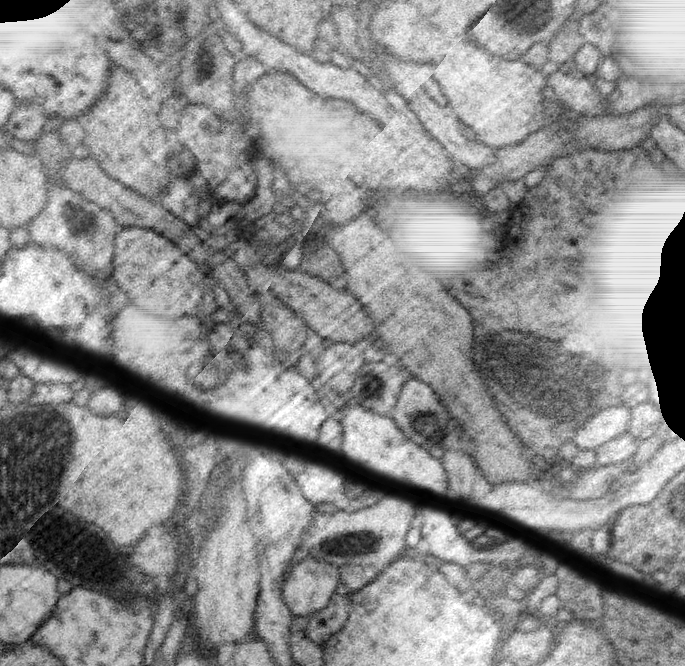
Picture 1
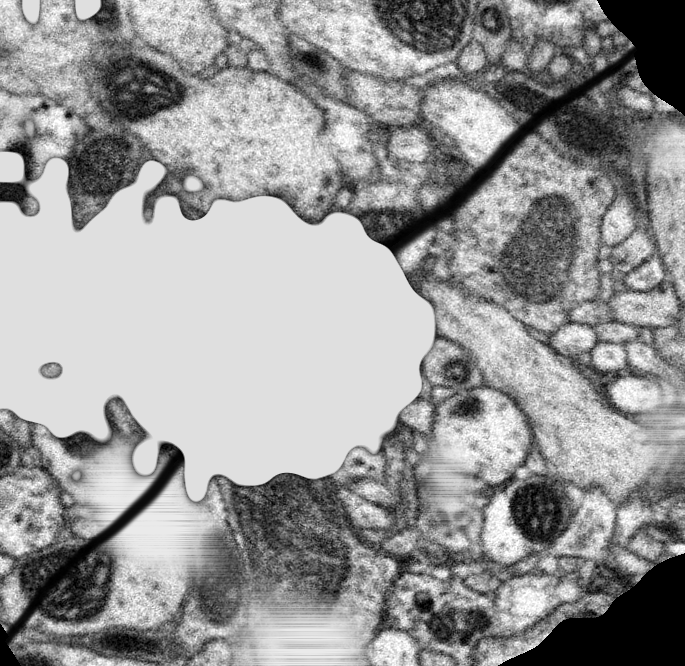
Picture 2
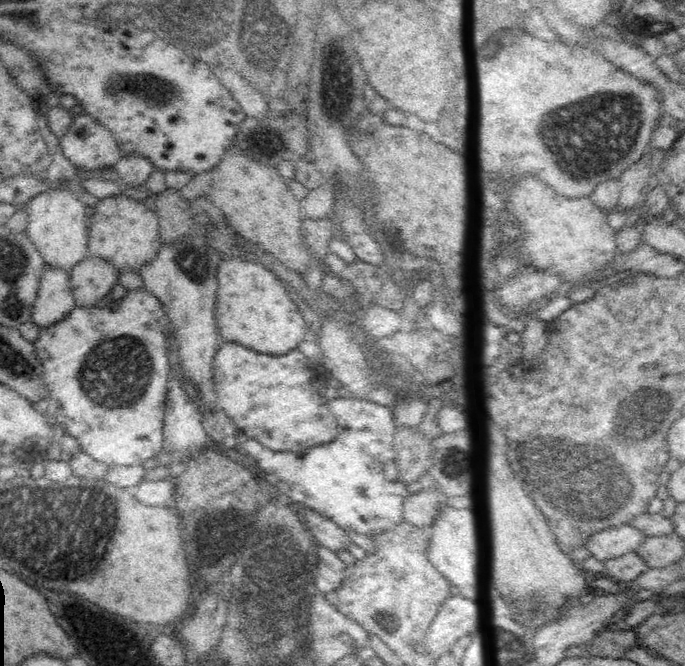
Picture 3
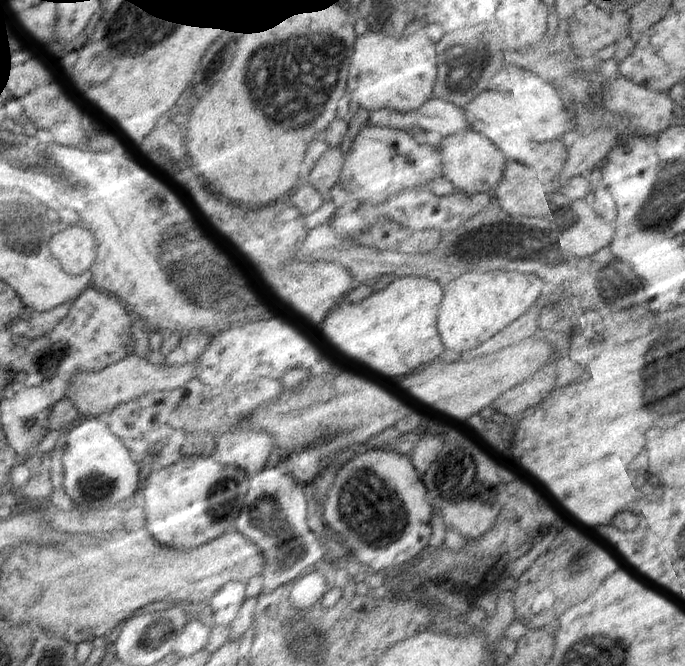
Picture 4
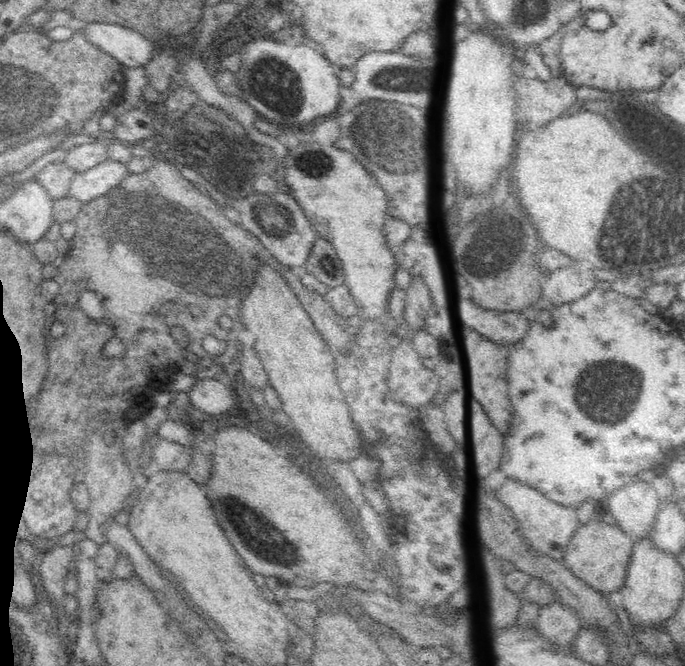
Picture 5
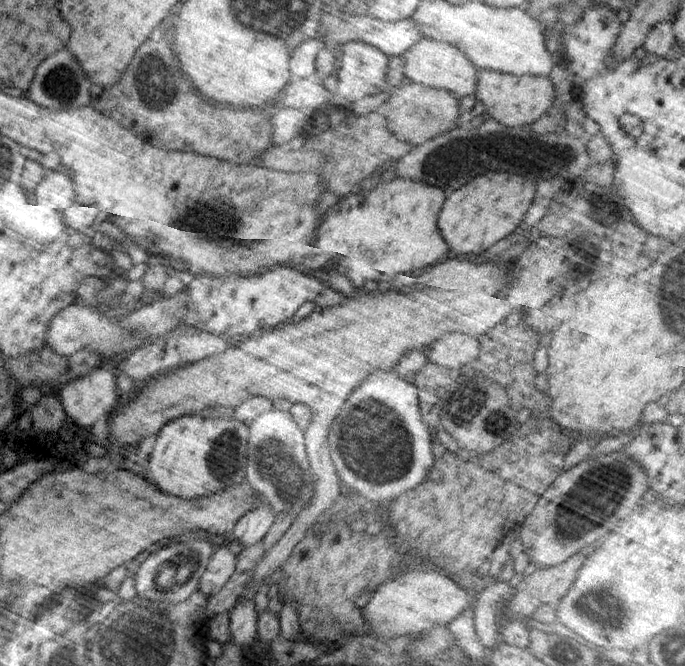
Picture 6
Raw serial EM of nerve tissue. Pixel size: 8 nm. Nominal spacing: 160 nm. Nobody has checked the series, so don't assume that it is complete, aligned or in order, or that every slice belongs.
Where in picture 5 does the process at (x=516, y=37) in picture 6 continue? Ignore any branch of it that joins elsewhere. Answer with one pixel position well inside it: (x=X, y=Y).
(x=654, y=582)

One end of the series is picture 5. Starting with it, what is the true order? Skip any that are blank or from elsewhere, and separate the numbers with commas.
5, 1, 3, 2, 4, 6

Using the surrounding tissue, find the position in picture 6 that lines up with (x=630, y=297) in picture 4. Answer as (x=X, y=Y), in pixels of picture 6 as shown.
(x=631, y=227)

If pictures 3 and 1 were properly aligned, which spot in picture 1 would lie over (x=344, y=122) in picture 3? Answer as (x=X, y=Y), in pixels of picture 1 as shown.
(x=221, y=67)

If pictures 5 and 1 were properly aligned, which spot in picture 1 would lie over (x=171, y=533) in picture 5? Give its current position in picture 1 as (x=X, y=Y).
(x=488, y=82)

